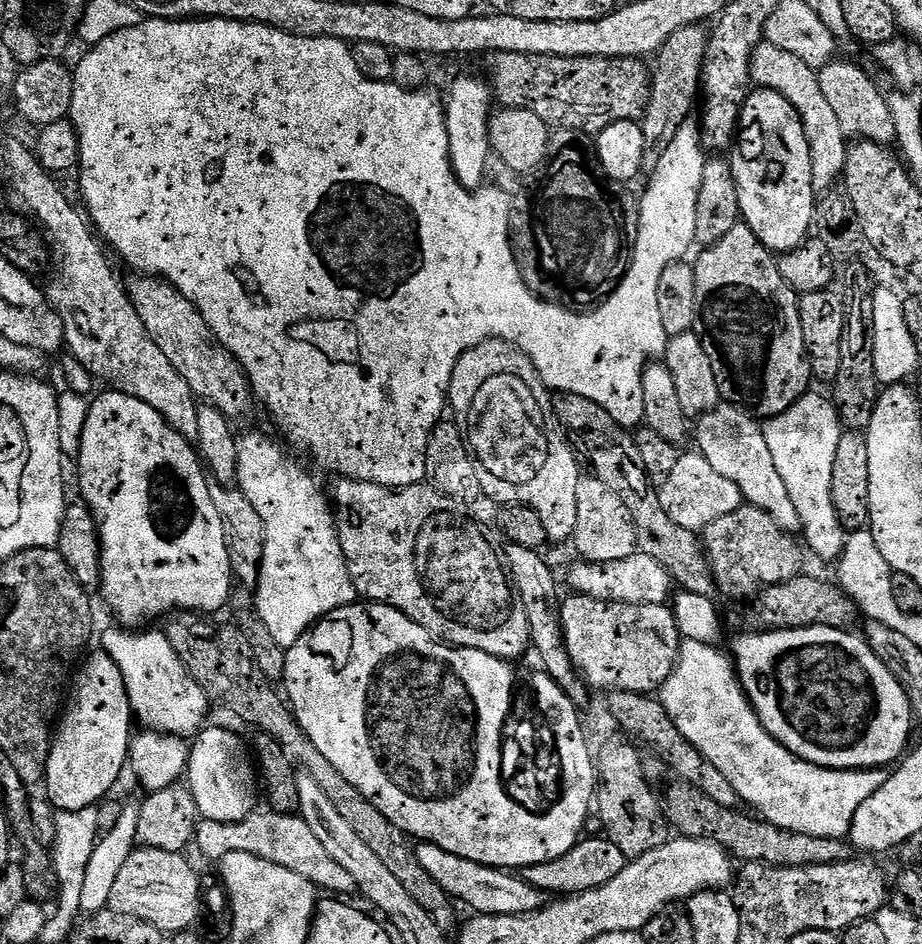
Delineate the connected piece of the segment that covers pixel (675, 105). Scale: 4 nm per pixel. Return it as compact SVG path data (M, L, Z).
M703 23L682 26L682 30L674 30L670 38L654 57L652 72L652 97L644 111L643 120L639 121L642 134L646 138L645 169L655 168L658 158L674 142L674 134L678 134L678 126L686 122L692 115L692 103L697 103L698 93L702 88L704 59L710 32Z

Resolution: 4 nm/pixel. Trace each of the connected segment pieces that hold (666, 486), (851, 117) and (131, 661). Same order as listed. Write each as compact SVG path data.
M691 451L680 455L666 482L659 485L658 498L662 502L662 510L666 510L678 526L686 526L686 530L700 534L718 518L726 518L726 514L734 514L734 510L745 507L746 501L742 490L738 490L730 478L718 474L718 470L714 470L699 451Z
M841 58L833 59L831 64L819 69L820 85L822 94L838 117L838 123L842 126L844 135L856 140L869 140L875 144L891 145L896 138L896 127L894 126L894 114L890 114L888 97L874 81L868 77L864 68L856 64L847 64Z
M124 626L108 628L100 636L99 647L114 662L118 662L118 670L122 670L122 678L126 682L128 697L132 703L132 710L137 721L140 720L145 729L150 732L164 732L167 736L192 738L205 727L204 719L208 716L210 701L208 695L198 686L198 682L188 673L188 668L170 646L167 635L160 632L144 632L148 630L129 630Z

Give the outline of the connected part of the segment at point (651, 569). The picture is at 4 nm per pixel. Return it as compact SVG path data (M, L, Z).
M639 550L630 558L622 558L622 562L576 562L568 572L568 584L573 593L615 604L668 604L674 596L674 581L666 566Z

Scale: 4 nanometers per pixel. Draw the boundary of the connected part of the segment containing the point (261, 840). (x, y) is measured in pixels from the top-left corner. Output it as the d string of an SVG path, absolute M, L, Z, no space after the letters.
M257 810L242 822L210 822L201 819L196 825L194 848L197 848L206 859L219 862L226 854L250 854L262 858L266 862L274 862L278 866L286 866L286 870L294 870L294 874L302 874L302 878L315 884L317 889L335 894L340 898L348 898L355 893L356 883L350 878L347 870L342 870L330 854L326 854L322 842L310 831L310 826L300 815L283 816L271 810Z

